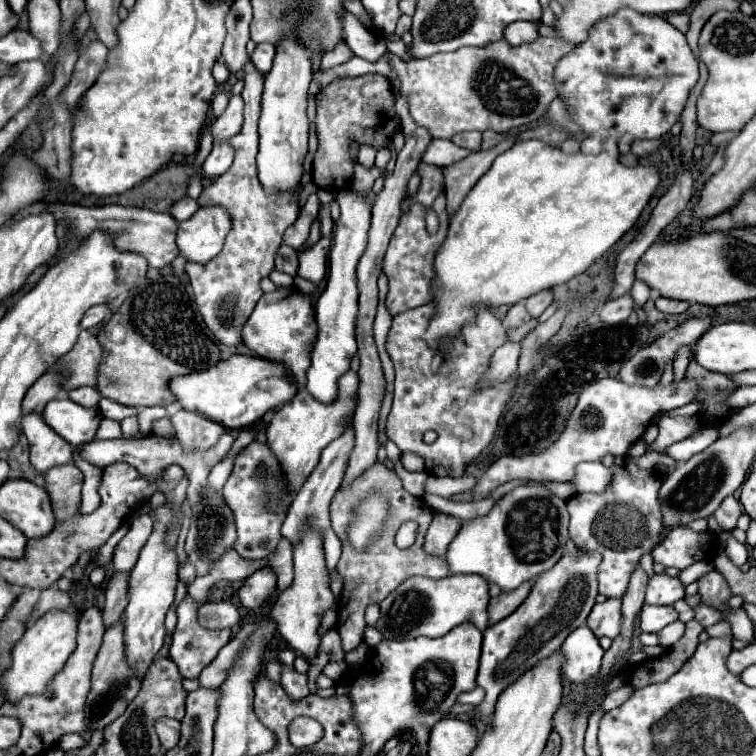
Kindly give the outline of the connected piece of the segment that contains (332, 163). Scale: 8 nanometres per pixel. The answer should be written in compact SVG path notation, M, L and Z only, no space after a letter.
M360 75L360 77L338 77L330 85L322 87L316 95L316 135L318 151L312 165L312 181L318 189L344 191L354 177L354 157L350 153L350 143L370 145L374 149L390 149L394 135L400 131L402 123L394 111L392 83L384 75Z

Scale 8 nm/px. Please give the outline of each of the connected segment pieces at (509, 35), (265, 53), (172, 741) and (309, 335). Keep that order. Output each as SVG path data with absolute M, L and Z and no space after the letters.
M516 21L506 27L504 39L510 45L522 45L522 43L536 41L536 37L540 35L538 27L540 27L540 23L534 23L534 21Z
M258 43L254 53L252 53L252 63L256 65L258 71L262 73L268 73L272 69L272 59L276 55L276 49L274 45L266 45L266 43Z
M160 719L160 721L156 721L156 733L158 733L162 745L170 751L180 741L180 721L176 721L176 719Z
M290 287L262 295L262 299L258 301L256 309L252 311L250 319L244 325L242 341L260 357L282 363L290 377L294 379L298 391L302 391L306 387L306 369L310 367L310 345L314 343L316 333L318 327L310 297Z

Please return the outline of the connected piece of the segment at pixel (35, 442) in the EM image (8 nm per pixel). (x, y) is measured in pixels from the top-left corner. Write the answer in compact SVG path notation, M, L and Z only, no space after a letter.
M28 415L22 419L22 433L30 445L30 463L38 473L46 473L56 465L72 461L74 447L56 435L40 415Z

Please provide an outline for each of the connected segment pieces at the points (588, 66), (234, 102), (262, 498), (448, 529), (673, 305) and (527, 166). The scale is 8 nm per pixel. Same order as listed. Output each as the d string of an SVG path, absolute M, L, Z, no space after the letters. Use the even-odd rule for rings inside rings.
M620 9L614 17L598 21L590 29L588 39L560 59L554 77L558 93L570 109L572 121L576 121L586 135L628 137L626 141L632 143L634 139L658 139L672 129L684 109L688 93L698 81L698 61L692 55L686 37L664 17Z
M230 95L228 107L216 119L216 123L212 125L214 139L230 139L240 131L240 127L242 127L242 109L244 109L242 97L240 95Z
M254 441L236 455L232 475L228 477L222 495L228 507L232 509L238 527L238 541L234 547L236 553L240 553L246 559L260 559L274 553L282 539L280 527L286 519L288 507L296 497L296 491L290 489L290 483L286 481L278 457L274 457L274 451L268 449L266 443ZM262 539L268 539L266 547L260 547Z
M438 513L426 533L426 541L424 541L424 551L432 553L432 555L444 555L447 552L450 541L454 539L454 535L458 533L458 529L462 527L462 521L454 515L446 515L446 513Z
M658 297L656 299L656 307L658 311L662 313L670 313L670 315L678 315L678 313L686 313L690 303L686 301L674 301L674 299L664 299L664 297Z
M538 139L518 141L514 147L510 147L502 155L498 155L494 159L492 167L480 177L480 181L466 195L458 213L452 217L448 237L436 255L436 261L434 261L436 277L434 277L432 287L434 287L434 301L438 303L438 307L436 307L436 317L430 323L430 347L434 349L434 343L438 343L438 339L456 335L458 329L474 317L476 305L486 305L486 307L514 305L514 303L518 303L518 301L522 301L522 299L526 299L538 291L568 283L574 275L584 273L598 257L602 257L638 221L642 209L648 205L648 201L650 201L650 197L658 185L660 185L660 169L654 163L638 163L634 167L628 167L628 165L620 163L618 159L610 159L606 153L600 153L600 155L584 155L580 151L578 153L564 153L560 147L546 145L544 141L538 141Z

